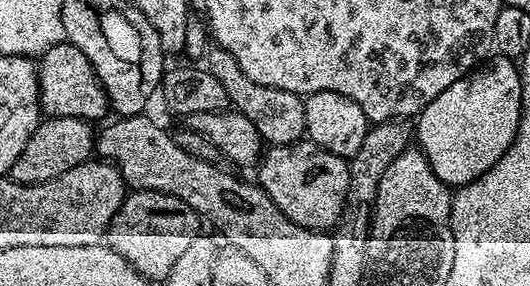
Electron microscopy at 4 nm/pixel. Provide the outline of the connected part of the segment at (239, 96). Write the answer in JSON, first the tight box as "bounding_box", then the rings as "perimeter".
{"bounding_box":[208,45,306,149],"perimeter":[[[214,45],[209,48],[209,59],[208,69],[216,77],[216,81],[224,85],[224,91],[233,110],[248,117],[248,121],[256,125],[263,140],[271,148],[289,149],[295,143],[303,142],[306,135],[306,104],[303,96],[268,85],[256,85],[256,81],[252,81],[252,77],[248,77],[244,69],[240,69],[236,57],[232,57],[232,53],[228,53],[220,46]]]}

